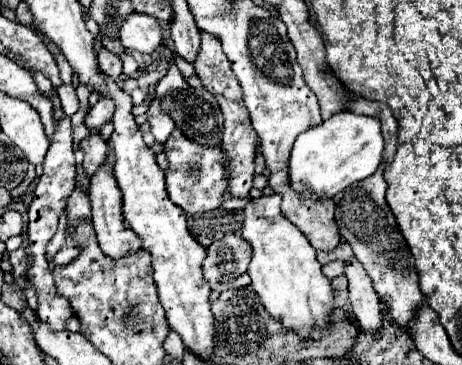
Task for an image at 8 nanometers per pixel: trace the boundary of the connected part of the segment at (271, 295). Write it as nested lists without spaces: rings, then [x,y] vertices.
[[[280,194],[260,196],[252,198],[244,208],[242,238],[252,248],[248,274],[266,312],[278,318],[284,328],[294,330],[300,338],[310,338],[314,328],[328,328],[334,308],[332,286],[322,274],[316,250],[310,246],[308,238],[282,216],[280,200]]]

